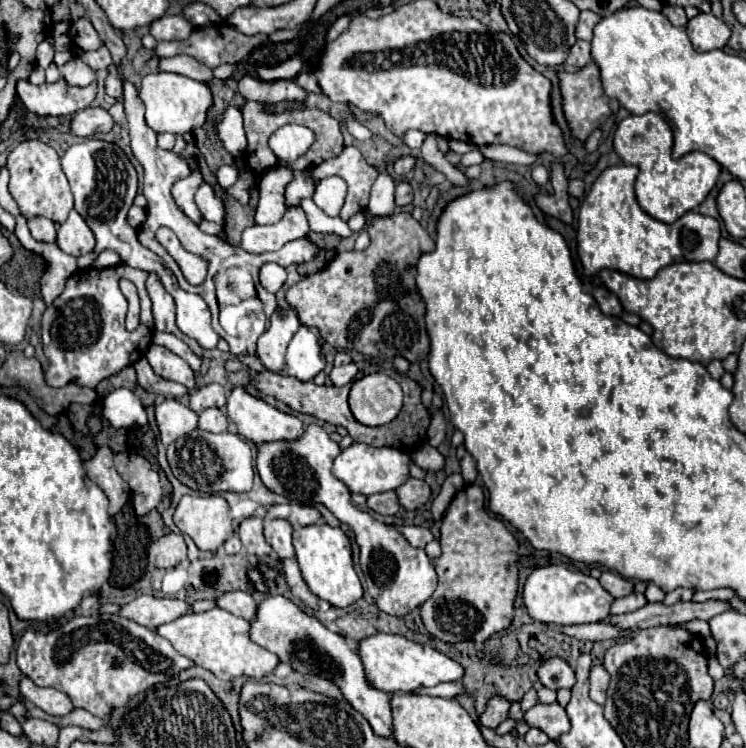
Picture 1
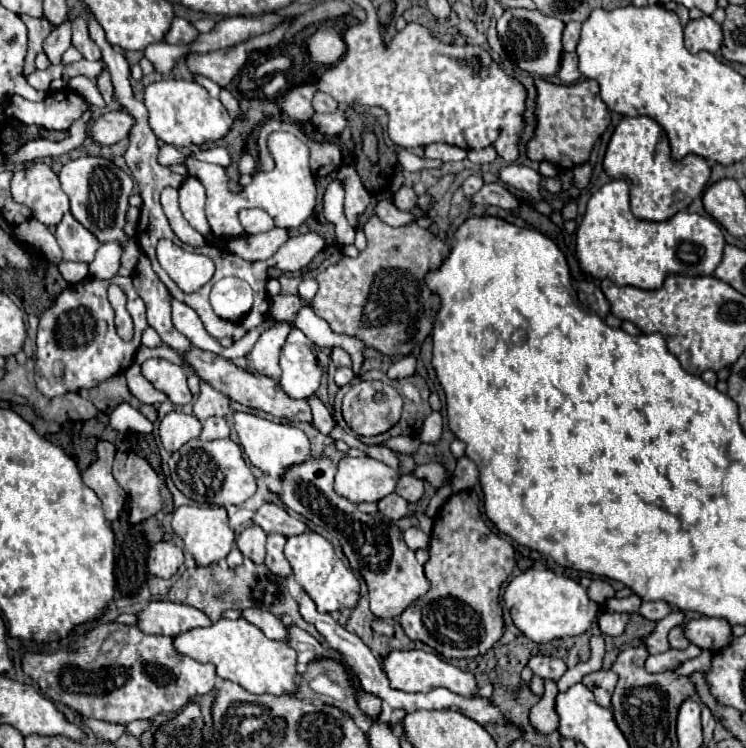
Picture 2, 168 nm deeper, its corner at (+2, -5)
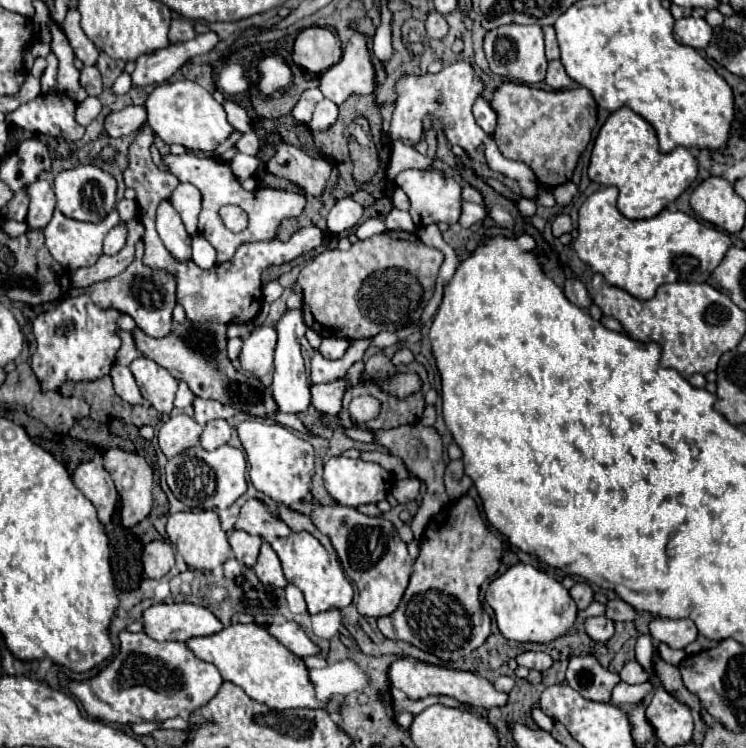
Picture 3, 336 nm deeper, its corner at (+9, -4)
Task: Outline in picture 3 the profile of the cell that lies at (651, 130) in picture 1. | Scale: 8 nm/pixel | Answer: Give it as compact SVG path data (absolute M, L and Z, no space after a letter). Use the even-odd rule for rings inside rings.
M623 106L615 110L601 126L593 144L587 176L591 182L619 188L619 212L625 218L641 220L657 216L691 186L697 176L697 160L683 146L661 154L653 126L631 108Z

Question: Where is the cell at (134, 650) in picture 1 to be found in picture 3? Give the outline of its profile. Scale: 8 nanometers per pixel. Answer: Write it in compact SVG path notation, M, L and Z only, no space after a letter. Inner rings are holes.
M127 630L119 634L119 640L119 654L95 678L83 682L61 678L61 684L81 700L87 714L97 720L111 724L163 722L181 712L195 712L205 706L223 684L219 670L195 658L185 642L157 642L145 632L131 634Z

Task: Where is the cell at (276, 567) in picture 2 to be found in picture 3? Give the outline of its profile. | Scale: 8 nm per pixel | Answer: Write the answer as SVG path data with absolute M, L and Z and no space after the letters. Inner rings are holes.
M263 542L263 546L261 546L261 554L259 554L259 560L253 566L253 570L263 584L271 584L275 588L285 588L287 586L281 562L279 562L277 554L273 552L273 548L267 542Z

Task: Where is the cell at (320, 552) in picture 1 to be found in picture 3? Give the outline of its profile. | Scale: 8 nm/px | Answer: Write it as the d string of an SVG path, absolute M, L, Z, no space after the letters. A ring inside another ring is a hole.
M291 532L287 538L273 540L271 548L277 552L277 556L283 564L287 582L297 586L303 592L309 614L317 614L317 612L331 610L331 608L341 610L351 604L351 600L353 600L351 582L345 578L341 564L333 562L329 558L327 550L321 546L321 542L315 536L311 536L309 532Z

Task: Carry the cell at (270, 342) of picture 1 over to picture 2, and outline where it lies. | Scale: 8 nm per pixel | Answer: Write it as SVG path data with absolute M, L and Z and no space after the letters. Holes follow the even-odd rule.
M276 323L268 327L256 341L254 349L246 355L248 365L252 371L258 371L260 375L278 379L282 369L280 369L280 349L290 333L288 323Z

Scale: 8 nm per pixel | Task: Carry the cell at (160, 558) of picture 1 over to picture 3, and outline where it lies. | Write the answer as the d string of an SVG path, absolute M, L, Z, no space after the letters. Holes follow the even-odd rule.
M149 542L143 548L143 568L149 578L163 578L173 566L175 566L175 556L173 548L167 542Z

